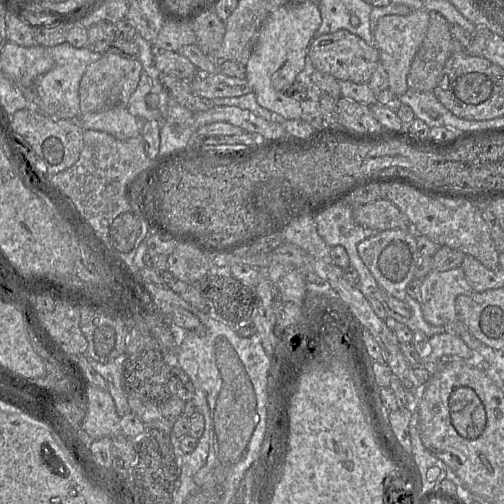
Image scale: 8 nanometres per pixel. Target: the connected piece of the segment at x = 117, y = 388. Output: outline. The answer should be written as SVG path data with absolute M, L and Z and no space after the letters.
M126 348L125 356L116 358L112 362L98 363L92 358L87 358L90 366L105 379L107 390L113 398L119 417L131 412L124 389L124 370L127 359Z

